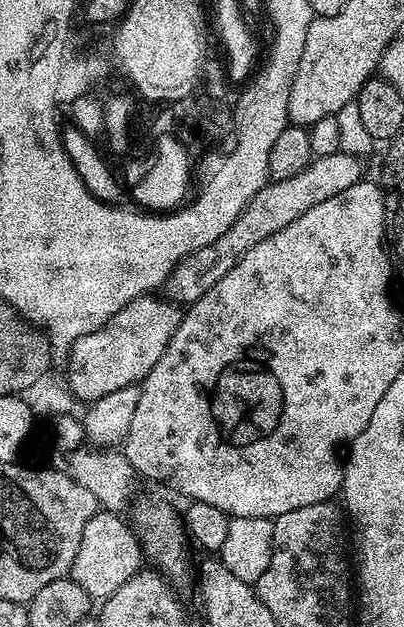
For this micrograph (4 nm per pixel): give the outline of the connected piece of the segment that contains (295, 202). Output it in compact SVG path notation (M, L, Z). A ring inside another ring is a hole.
M346 152L314 157L304 167L304 171L288 179L271 180L260 191L256 191L256 195L244 207L244 211L240 211L232 227L228 227L228 231L224 231L224 235L220 235L216 243L208 243L208 247L200 247L200 251L190 253L170 272L169 296L178 303L200 300L221 277L228 275L228 271L236 267L240 258L248 255L252 247L256 247L256 243L268 239L268 235L276 235L276 231L288 227L288 223L295 219L300 219L300 215L304 215L304 211L309 211L311 207L316 207L316 203L324 203L324 199L332 199L332 195L340 195L340 191L348 191L348 187L363 180L361 163Z

